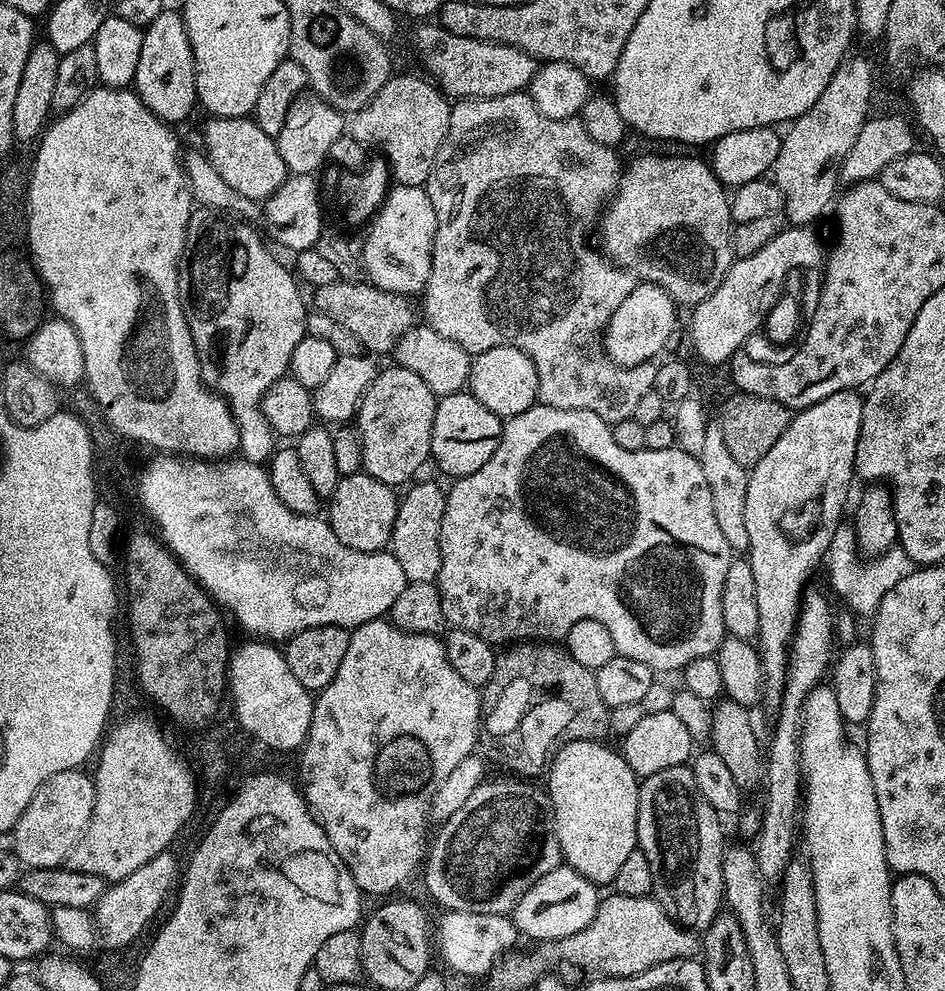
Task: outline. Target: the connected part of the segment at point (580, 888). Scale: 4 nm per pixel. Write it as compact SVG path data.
M561 866L550 870L546 878L540 878L526 890L526 894L512 907L510 919L521 937L529 936L532 942L547 942L570 938L594 922L602 892L597 885L589 882L585 876L573 868Z

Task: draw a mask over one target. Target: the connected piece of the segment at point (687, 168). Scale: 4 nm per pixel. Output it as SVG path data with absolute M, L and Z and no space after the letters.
M640 156L627 161L618 191L607 201L598 221L598 248L612 263L633 276L666 290L677 305L700 304L722 282L733 262L730 196L707 163L692 156Z

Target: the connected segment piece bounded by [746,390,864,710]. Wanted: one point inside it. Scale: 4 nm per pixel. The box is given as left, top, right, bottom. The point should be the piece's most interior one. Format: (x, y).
(795, 496)

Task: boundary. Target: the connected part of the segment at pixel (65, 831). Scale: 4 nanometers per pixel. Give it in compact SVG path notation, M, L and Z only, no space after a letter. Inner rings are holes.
M80 768L62 770L38 786L30 806L22 810L22 818L13 826L10 833L11 851L16 853L17 860L25 869L58 868L67 861L70 850L82 838L86 826L92 817L96 801L96 782Z

